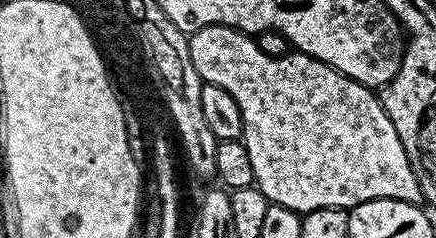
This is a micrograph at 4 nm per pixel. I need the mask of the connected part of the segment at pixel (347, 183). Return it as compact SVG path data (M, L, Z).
M199 25L196 28L196 31L193 33L191 31L189 35L189 57L192 58L193 65L204 83L212 83L225 89L225 93L229 93L229 97L237 101L237 109L241 109L243 122L242 141L245 149L249 149L249 162L253 164L255 186L261 189L261 193L265 193L268 204L285 205L285 209L306 213L322 207L350 209L374 199L396 199L413 204L420 202L419 179L413 173L413 165L409 165L409 157L401 145L401 137L397 137L397 129L393 129L393 121L389 121L389 117L383 112L383 104L372 88L364 87L363 84L353 81L349 76L343 75L337 69L325 65L320 59L315 59L311 55L288 53L283 56L270 56L269 53L262 51L258 42L250 34L236 31L234 27Z

